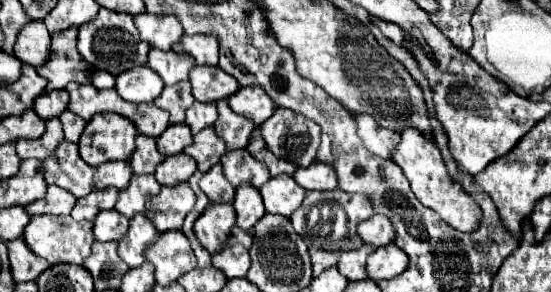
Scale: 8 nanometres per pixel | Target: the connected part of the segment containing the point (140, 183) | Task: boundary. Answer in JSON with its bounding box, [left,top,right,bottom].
[115,176,161,218]

